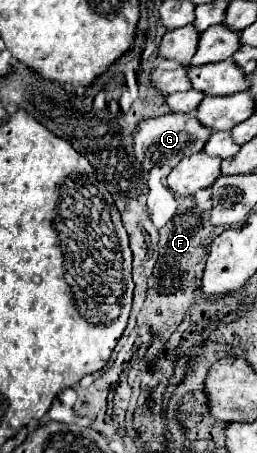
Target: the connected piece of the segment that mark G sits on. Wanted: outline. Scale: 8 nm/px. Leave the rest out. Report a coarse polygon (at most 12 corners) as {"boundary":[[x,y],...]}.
{"boundary":[[194,114],[138,122],[134,156],[148,172],[204,148]]}

